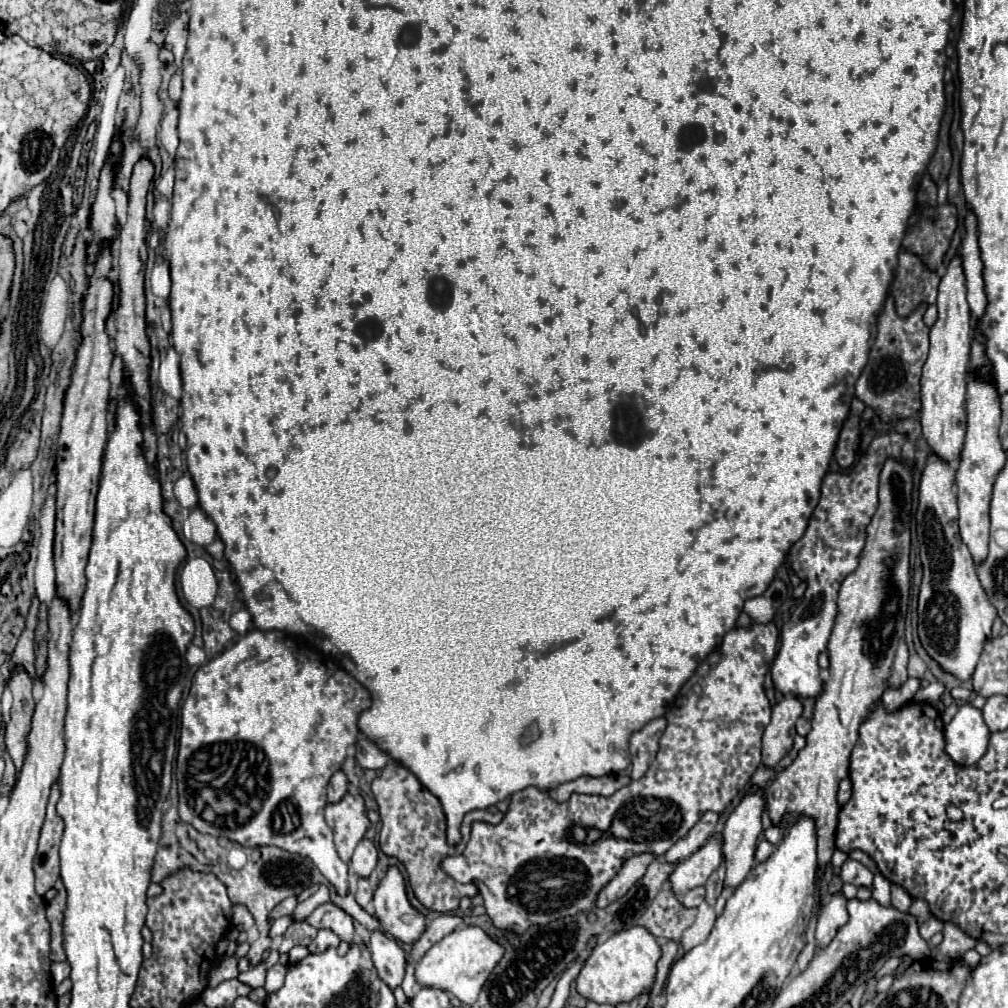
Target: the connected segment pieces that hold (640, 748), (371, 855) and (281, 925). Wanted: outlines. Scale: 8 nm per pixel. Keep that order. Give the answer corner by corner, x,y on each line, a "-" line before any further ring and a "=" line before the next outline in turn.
658,717
644,725
642,729
634,731
630,737
630,755
632,755
632,773
630,779
640,779
650,763
656,759
658,741
666,729
666,719
=
364,837
364,839
358,843
356,851
354,851
352,871
354,871
356,875
360,875
360,877
368,877
368,875
374,871
376,863
378,863
378,847
374,845
372,839
=
286,915
286,917
280,917
272,923
270,927
270,937
278,937
278,935
284,935
284,931
288,929
288,925
292,925
296,919
292,915

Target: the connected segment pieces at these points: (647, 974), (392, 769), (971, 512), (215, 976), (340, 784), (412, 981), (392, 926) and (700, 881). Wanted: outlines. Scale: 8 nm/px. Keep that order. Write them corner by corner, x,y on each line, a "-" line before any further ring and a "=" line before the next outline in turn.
630,927
618,931
610,939
594,947
592,955
582,965
582,971
576,979
576,989
584,999
594,1003
618,1005
622,1001
632,1001
636,995
652,989
660,955
662,951
656,939
644,927
=
390,759
388,765
380,771
380,775
372,781
372,793
378,803
380,819
382,819
382,831
380,831
380,847
384,853
400,859
408,871
410,885
414,889
414,895
422,901
424,907
440,911
440,913
450,913
458,909
460,899
464,895
474,897
478,893
474,883
458,883
452,877
448,877
440,869
440,861
448,855
458,855
460,849
466,847
470,839
470,825
474,821
484,821
484,823
498,823
502,821
502,813
498,807
488,807
480,811
470,811
464,821
462,821
462,841
454,847
446,843
446,833
444,833
444,813
440,807
440,801
436,795
432,795
420,781
418,777
408,771
402,763
=
974,331
974,345
972,345
972,359
970,369
978,373
978,377
970,377
968,381
968,395
966,395
966,441
962,451
962,461
956,471
956,487
958,487
958,509
960,509
960,539
968,545
974,561
982,561
988,553
988,505
992,499
992,487
1006,463
1006,453
998,439
1000,427
1000,397
994,385
988,381
988,361
984,357
984,339
978,331
=
234,956
220,961
210,972
209,987
216,987
222,981
237,978
239,975
238,959
=
336,771
336,773
330,777
328,801
340,801
346,791
348,791
348,779
346,779
346,775
344,775
344,771
=
408,965
406,967
406,977
404,977
404,981
402,981
402,989
404,989
404,993
406,993
406,997
408,999
412,999
415,995
416,989
416,977
414,977
414,967
412,965
=
396,865
388,867
384,879
374,891
372,903
382,929
394,939
412,945
426,931
426,917
410,905
404,877
=
712,835
706,839
706,843
688,859
676,865
676,869
670,873
672,881
672,891
680,897
688,893
690,889
704,885
706,879
718,865
722,863
722,843
724,839
718,835

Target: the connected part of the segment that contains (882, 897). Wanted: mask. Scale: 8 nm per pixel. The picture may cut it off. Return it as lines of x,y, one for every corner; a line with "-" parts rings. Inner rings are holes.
880,873
874,875
872,899
876,899
876,901
882,903
882,905
890,905
890,881
886,881

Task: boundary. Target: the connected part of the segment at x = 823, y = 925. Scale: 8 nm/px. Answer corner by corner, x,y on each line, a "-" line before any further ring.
832,895
830,901
824,903
820,917
818,917
818,925
816,925
816,947
824,949
830,945
830,941
834,939
834,933
838,933
838,929
848,921
848,913
846,913
846,897
844,895

